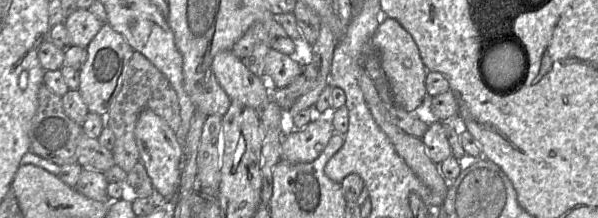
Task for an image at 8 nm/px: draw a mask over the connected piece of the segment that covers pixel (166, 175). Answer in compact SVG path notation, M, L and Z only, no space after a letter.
M151 110L142 111L136 121L134 136L145 169L157 193L165 201L174 201L180 182L180 161L182 146L176 133L168 124Z

